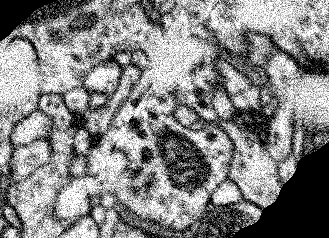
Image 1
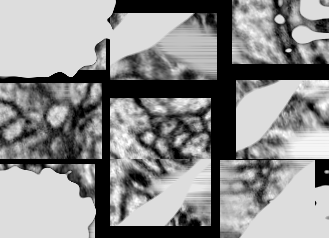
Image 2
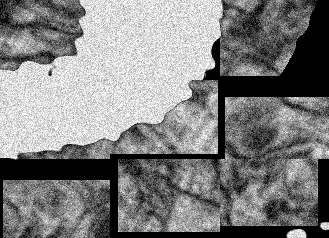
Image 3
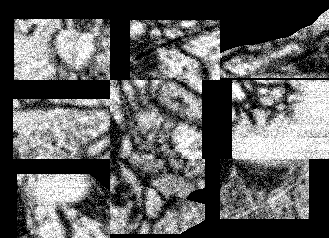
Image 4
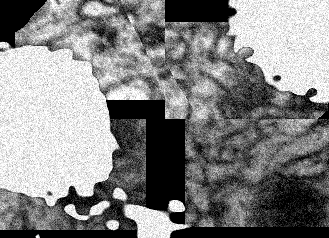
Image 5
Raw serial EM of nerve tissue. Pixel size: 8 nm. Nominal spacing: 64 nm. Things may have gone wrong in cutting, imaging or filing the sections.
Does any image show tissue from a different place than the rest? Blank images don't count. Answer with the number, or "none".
none

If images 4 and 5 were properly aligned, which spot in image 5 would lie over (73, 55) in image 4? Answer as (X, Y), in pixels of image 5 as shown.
(273, 125)

